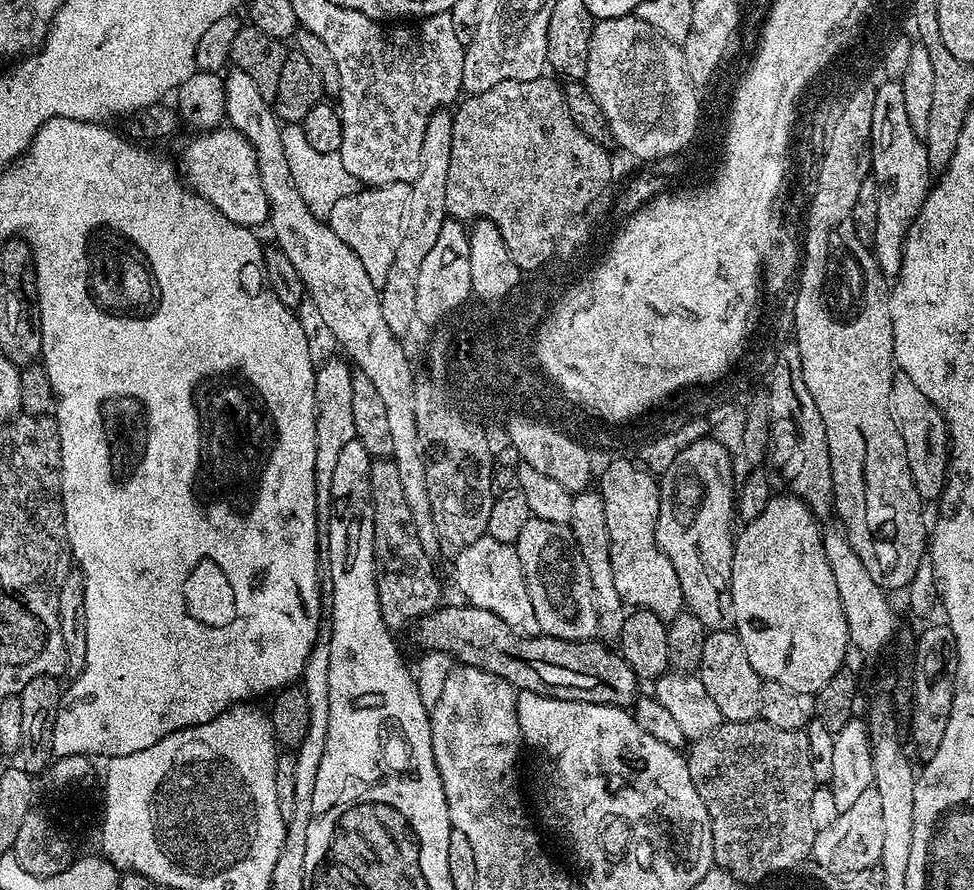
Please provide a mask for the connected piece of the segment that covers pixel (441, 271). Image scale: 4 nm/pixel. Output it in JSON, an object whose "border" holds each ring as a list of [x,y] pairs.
{"border":[[[447,219],[442,222],[438,242],[426,254],[418,270],[418,291],[414,306],[417,321],[422,325],[436,324],[444,320],[455,308],[463,306],[472,296],[470,282],[470,242],[469,229],[459,220]]]}

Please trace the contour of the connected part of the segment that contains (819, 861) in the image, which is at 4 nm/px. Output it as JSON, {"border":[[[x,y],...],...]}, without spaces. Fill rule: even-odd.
{"border":[[[875,786],[868,788],[859,796],[855,803],[852,803],[850,810],[839,813],[838,818],[834,818],[831,826],[826,826],[826,830],[817,832],[812,847],[811,859],[816,860],[817,869],[832,870],[834,874],[848,874],[851,871],[872,870],[880,863],[882,854],[882,797],[878,794]]]}

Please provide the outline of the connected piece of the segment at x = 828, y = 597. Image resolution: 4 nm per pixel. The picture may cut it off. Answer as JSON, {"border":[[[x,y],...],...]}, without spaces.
{"border":[[[791,494],[773,495],[772,501],[758,514],[758,518],[747,521],[743,525],[744,529],[739,529],[738,535],[734,540],[732,550],[732,601],[734,602],[734,618],[736,619],[735,631],[738,638],[742,638],[742,646],[746,650],[746,658],[750,658],[750,666],[754,666],[756,673],[764,680],[782,682],[790,690],[794,690],[800,696],[812,696],[834,678],[834,674],[839,668],[845,667],[846,660],[844,655],[850,652],[848,642],[848,627],[846,626],[846,614],[842,606],[842,598],[838,598],[838,586],[834,582],[834,574],[830,570],[830,562],[826,562],[826,550],[824,549],[824,538],[822,528],[819,528],[817,517],[813,516],[798,497]]]}

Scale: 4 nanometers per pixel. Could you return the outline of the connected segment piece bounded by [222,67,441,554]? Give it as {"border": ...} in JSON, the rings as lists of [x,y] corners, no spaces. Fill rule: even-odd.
{"border":[[[233,67],[232,73],[222,80],[226,102],[224,116],[231,127],[245,136],[256,151],[258,174],[262,178],[262,190],[266,190],[268,199],[268,224],[272,228],[275,247],[290,258],[294,270],[304,283],[304,291],[309,299],[318,306],[326,326],[334,330],[334,338],[341,349],[345,348],[347,359],[359,371],[374,382],[382,402],[386,402],[386,418],[390,422],[392,435],[392,455],[398,466],[398,474],[402,478],[402,491],[406,494],[406,502],[410,502],[410,514],[414,518],[414,526],[418,530],[418,538],[422,546],[430,554],[441,551],[440,542],[436,539],[436,517],[430,506],[430,494],[426,490],[425,449],[420,446],[418,426],[414,414],[414,390],[416,384],[412,380],[412,364],[404,353],[401,337],[396,336],[390,326],[386,326],[386,318],[382,318],[380,305],[380,288],[370,282],[370,274],[366,274],[366,266],[362,266],[362,258],[334,234],[334,230],[321,217],[315,216],[306,202],[302,202],[302,194],[298,194],[298,186],[294,186],[294,178],[290,174],[290,162],[286,162],[286,150],[282,150],[282,124],[278,119],[269,97],[262,95],[258,86],[254,86],[250,74],[241,68]]]}

